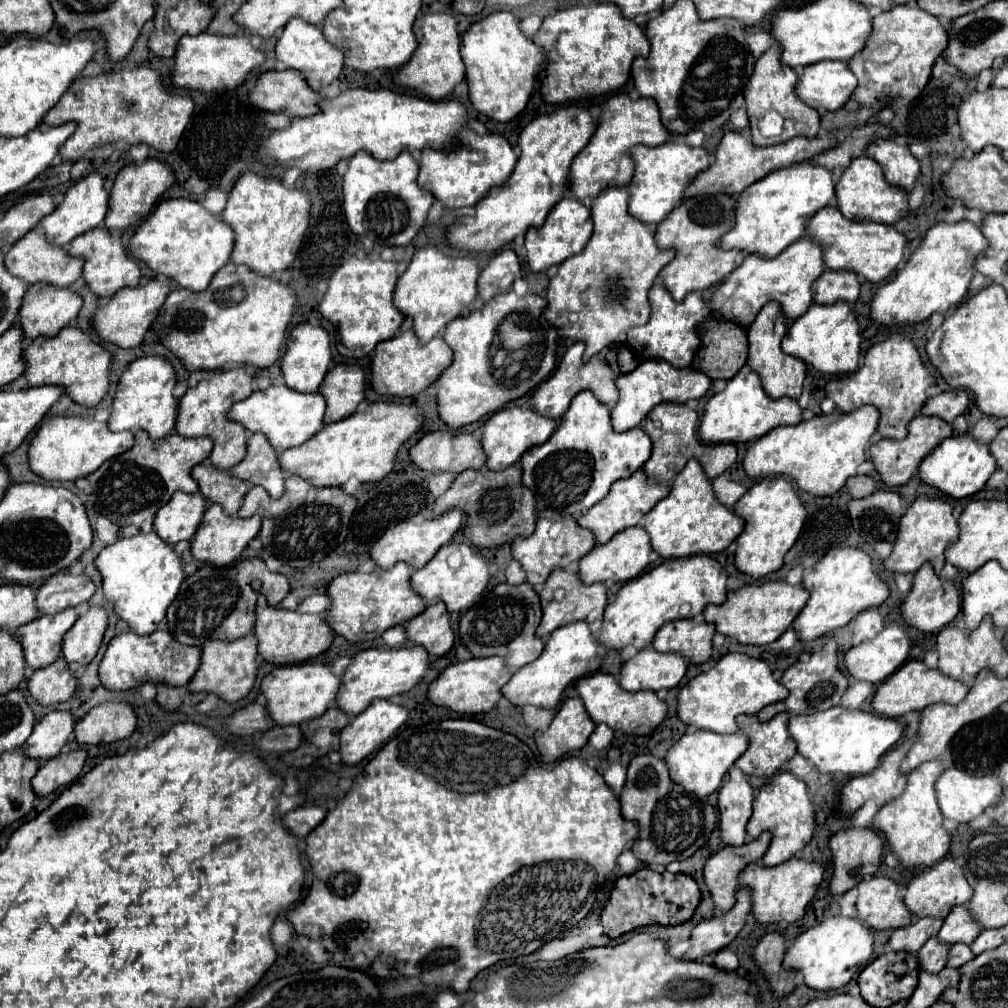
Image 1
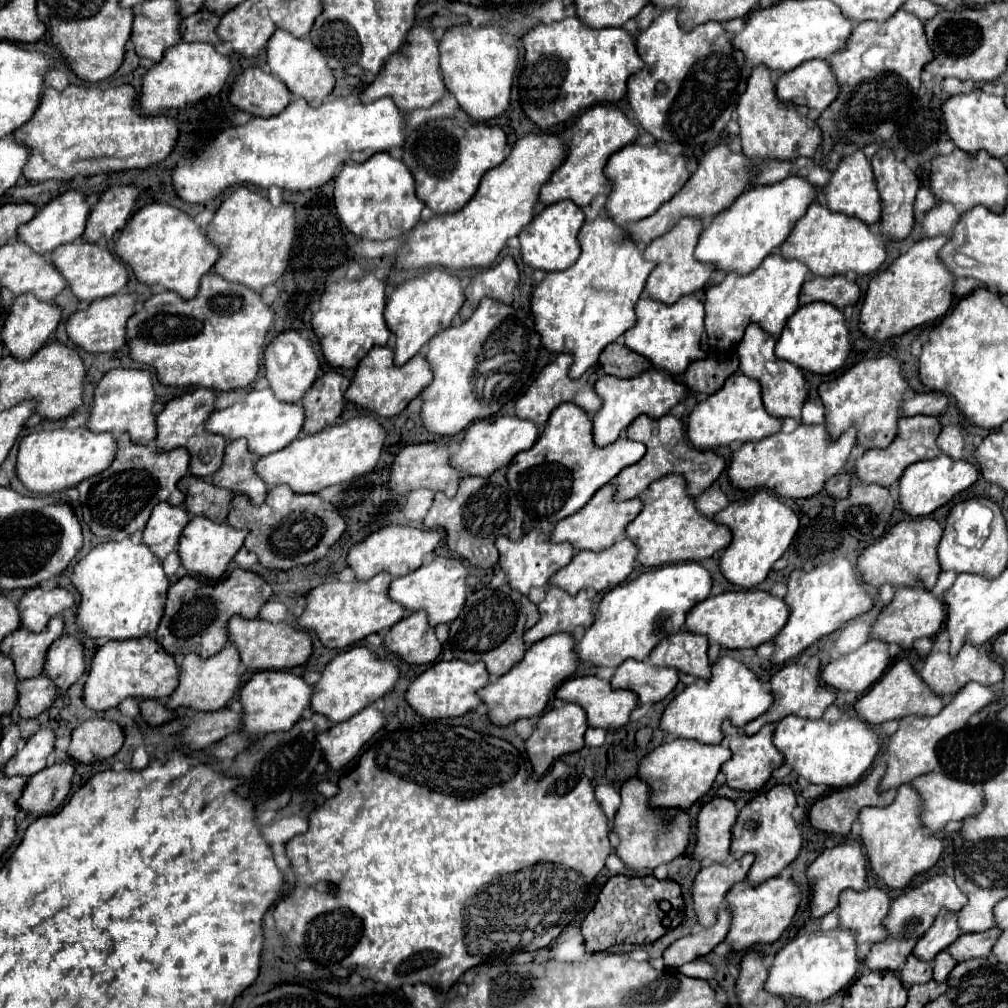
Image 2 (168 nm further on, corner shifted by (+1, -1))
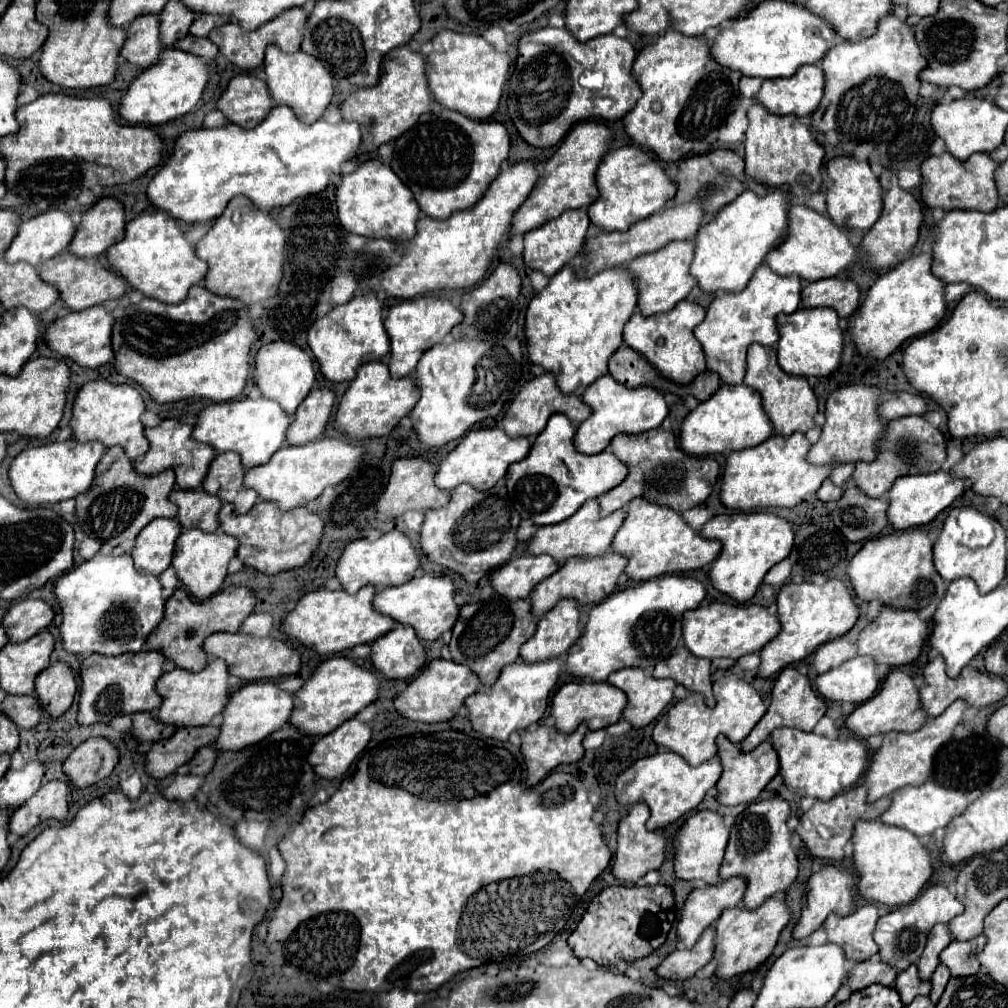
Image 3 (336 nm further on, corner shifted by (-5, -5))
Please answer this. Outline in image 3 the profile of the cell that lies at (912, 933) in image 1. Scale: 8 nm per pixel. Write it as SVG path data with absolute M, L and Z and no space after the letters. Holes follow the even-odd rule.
M870 959L870 961L862 961L854 965L854 969L848 975L848 983L852 991L858 991L858 989L866 989L872 983L892 985L896 977L898 977L898 971L894 971L888 963Z

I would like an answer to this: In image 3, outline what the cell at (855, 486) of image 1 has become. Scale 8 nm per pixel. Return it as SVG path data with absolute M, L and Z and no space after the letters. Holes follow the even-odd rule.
M826 479L822 483L822 487L816 491L816 497L824 503L830 503L830 501L838 501L842 497L842 487L836 487L830 479Z

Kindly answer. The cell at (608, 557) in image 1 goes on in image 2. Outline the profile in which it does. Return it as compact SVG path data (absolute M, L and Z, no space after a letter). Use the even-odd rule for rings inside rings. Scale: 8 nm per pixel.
M626 537L622 541L616 541L612 547L604 549L600 553L578 551L566 567L562 567L556 575L552 575L550 585L556 585L556 587L560 587L572 595L576 595L580 589L594 589L594 591L612 589L612 587L620 585L622 581L626 581L626 577L632 573L634 555L636 555L636 547Z

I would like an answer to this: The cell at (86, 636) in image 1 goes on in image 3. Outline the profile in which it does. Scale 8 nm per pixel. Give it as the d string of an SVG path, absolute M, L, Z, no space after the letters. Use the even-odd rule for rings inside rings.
M54 661L36 677L36 697L46 713L52 717L60 717L70 709L76 695L76 677L68 663Z

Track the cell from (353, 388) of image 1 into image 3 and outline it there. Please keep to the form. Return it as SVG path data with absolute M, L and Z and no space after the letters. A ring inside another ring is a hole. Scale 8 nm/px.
M312 389L300 403L288 431L290 445L306 445L320 437L330 421L336 393L332 389Z

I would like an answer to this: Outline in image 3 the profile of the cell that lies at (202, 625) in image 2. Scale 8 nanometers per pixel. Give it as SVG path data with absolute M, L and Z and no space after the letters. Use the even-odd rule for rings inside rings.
M234 585L226 587L202 603L198 599L192 599L180 587L166 601L164 619L156 627L156 631L152 631L152 635L148 637L148 647L154 651L160 651L166 659L174 661L176 667L182 667L188 671L202 671L208 659L208 653L202 649L204 639L216 631L230 631L230 633L238 631L240 625L246 621L246 617L254 613L256 603L258 599L254 591L248 587L234 587Z

